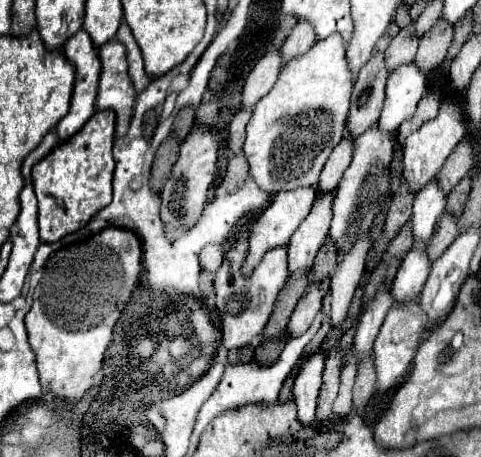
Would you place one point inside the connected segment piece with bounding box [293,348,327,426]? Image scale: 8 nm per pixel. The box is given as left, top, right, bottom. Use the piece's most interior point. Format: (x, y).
(308, 381)

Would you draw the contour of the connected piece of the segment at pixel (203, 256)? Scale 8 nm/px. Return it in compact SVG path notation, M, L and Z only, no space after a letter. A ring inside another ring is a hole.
M216 244L206 246L200 254L200 265L215 274L219 270L224 257L224 250Z

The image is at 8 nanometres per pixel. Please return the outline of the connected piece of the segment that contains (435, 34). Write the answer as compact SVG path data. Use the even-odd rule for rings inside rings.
M439 18L429 32L423 34L419 42L419 52L415 60L425 68L425 70L435 70L443 58L447 56L447 48L453 40L453 24L445 22L445 18Z

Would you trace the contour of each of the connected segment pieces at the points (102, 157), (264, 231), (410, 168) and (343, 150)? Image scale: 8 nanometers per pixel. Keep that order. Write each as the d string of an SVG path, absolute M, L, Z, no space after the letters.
M97 110L77 134L57 144L33 166L33 186L39 200L39 234L43 242L57 242L63 236L81 230L91 216L111 202L111 180L115 168L113 140L115 112Z
M309 186L309 188L301 188L301 190L293 190L293 192L281 192L273 198L273 202L263 210L263 214L259 216L259 220L255 222L255 228L253 228L253 234L249 238L249 244L251 244L251 250L249 250L249 256L247 260L243 262L243 274L249 276L253 272L253 268L261 262L263 254L275 246L287 246L289 244L289 238L293 236L293 232L297 230L299 222L309 214L311 206L313 206L313 200L315 200L315 192L317 188L315 186Z
M453 94L451 98L447 98L441 104L439 114L433 120L425 122L425 126L421 126L421 130L413 132L405 140L403 178L409 182L409 188L413 192L419 192L431 178L435 178L435 174L439 174L449 152L457 146L457 142L461 142L463 136L465 136L465 118L461 118L461 94Z
M343 138L337 148L333 150L333 154L329 156L323 172L321 172L321 180L319 180L319 192L323 190L333 190L337 186L337 182L341 180L341 174L345 172L345 168L349 166L349 160L353 158L353 146L355 142L349 142L349 138Z

